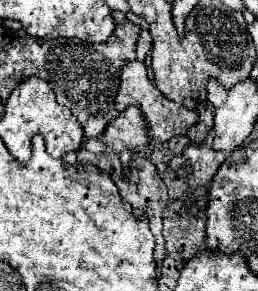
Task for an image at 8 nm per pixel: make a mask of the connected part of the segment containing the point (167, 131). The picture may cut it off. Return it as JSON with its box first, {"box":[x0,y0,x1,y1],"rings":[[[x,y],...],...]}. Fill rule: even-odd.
{"box":[116,61,198,143],"rings":[[[132,61],[128,63],[124,69],[122,69],[122,83],[120,83],[120,89],[118,89],[118,95],[116,95],[116,109],[122,113],[126,111],[126,107],[130,105],[136,105],[138,109],[142,109],[142,113],[146,115],[148,123],[150,123],[150,135],[154,141],[160,141],[160,143],[166,143],[178,135],[186,135],[186,131],[198,123],[198,115],[196,111],[188,109],[188,107],[182,107],[170,99],[166,99],[146,77],[146,65],[142,61]]]}

